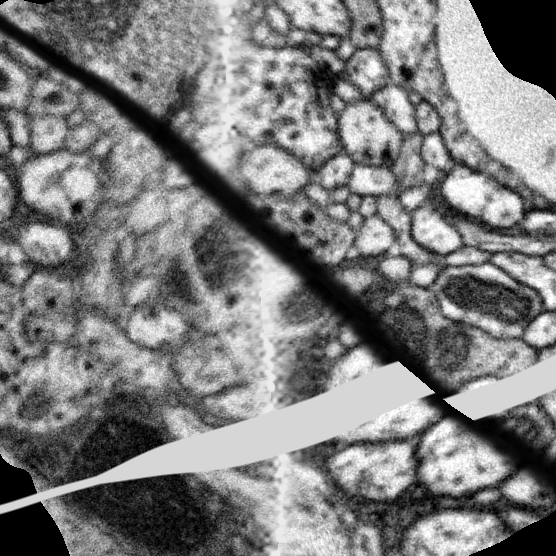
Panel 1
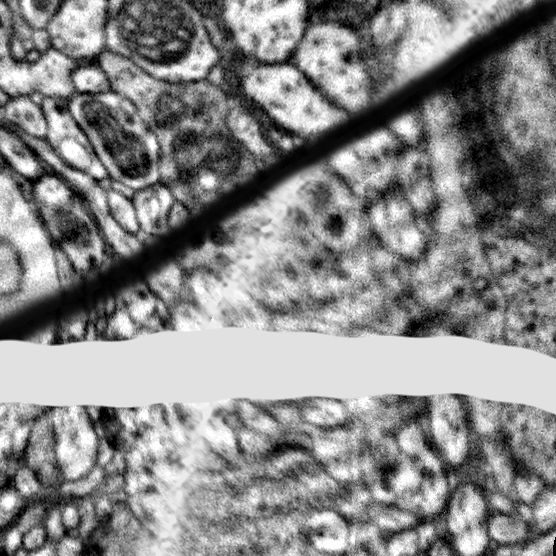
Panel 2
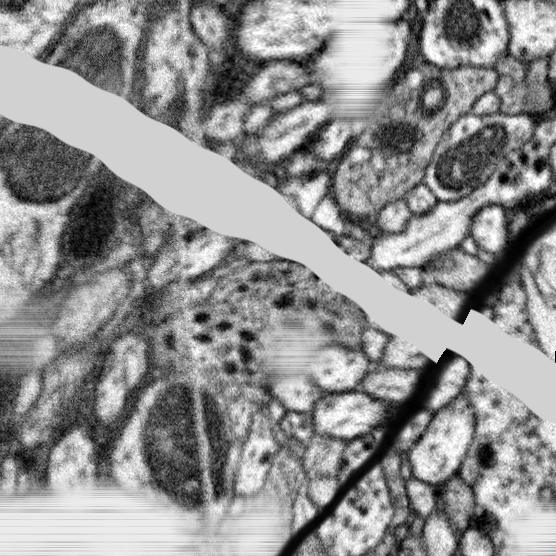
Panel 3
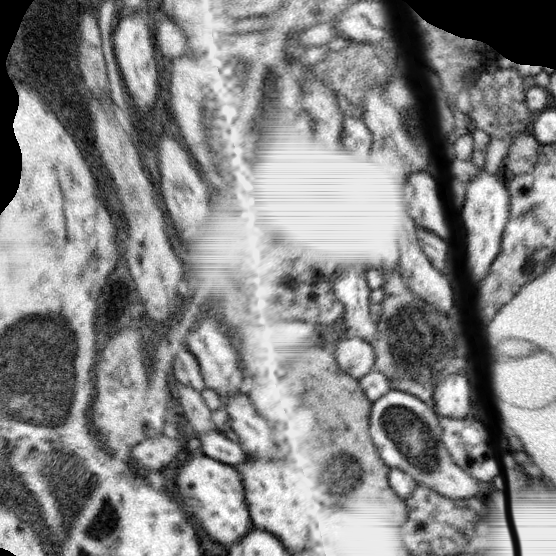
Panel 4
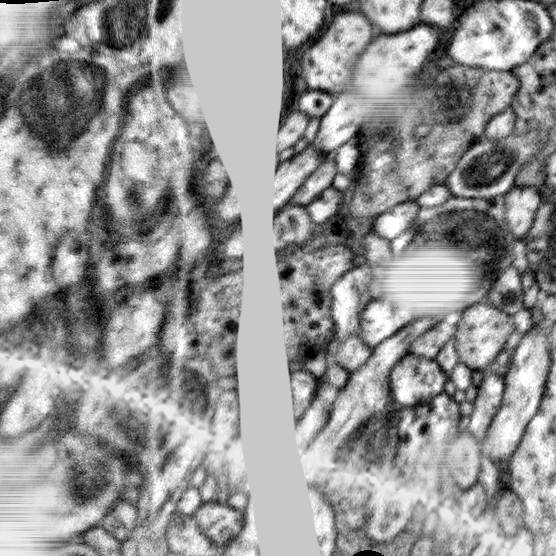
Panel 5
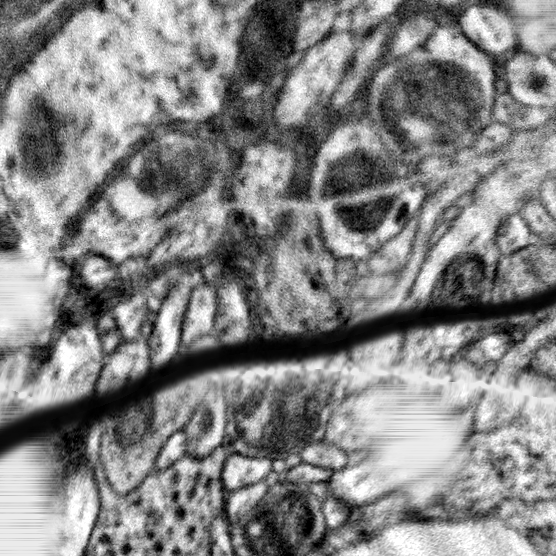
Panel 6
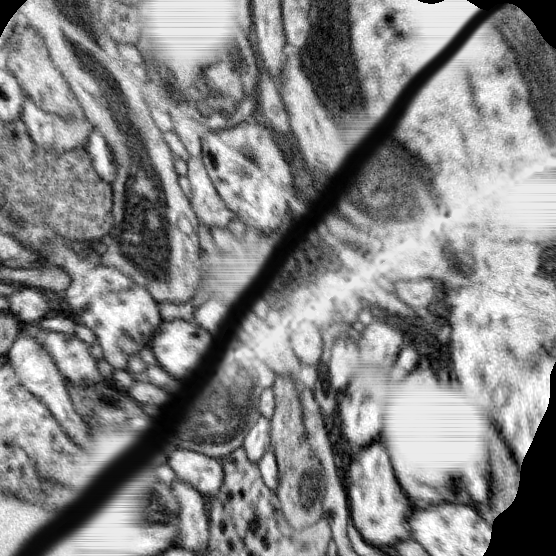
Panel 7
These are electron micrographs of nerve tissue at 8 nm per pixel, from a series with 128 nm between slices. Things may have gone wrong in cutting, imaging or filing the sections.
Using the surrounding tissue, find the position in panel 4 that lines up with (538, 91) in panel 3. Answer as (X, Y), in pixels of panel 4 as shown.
(453, 527)

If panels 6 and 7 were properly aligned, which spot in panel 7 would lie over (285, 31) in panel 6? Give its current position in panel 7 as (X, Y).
(326, 41)

